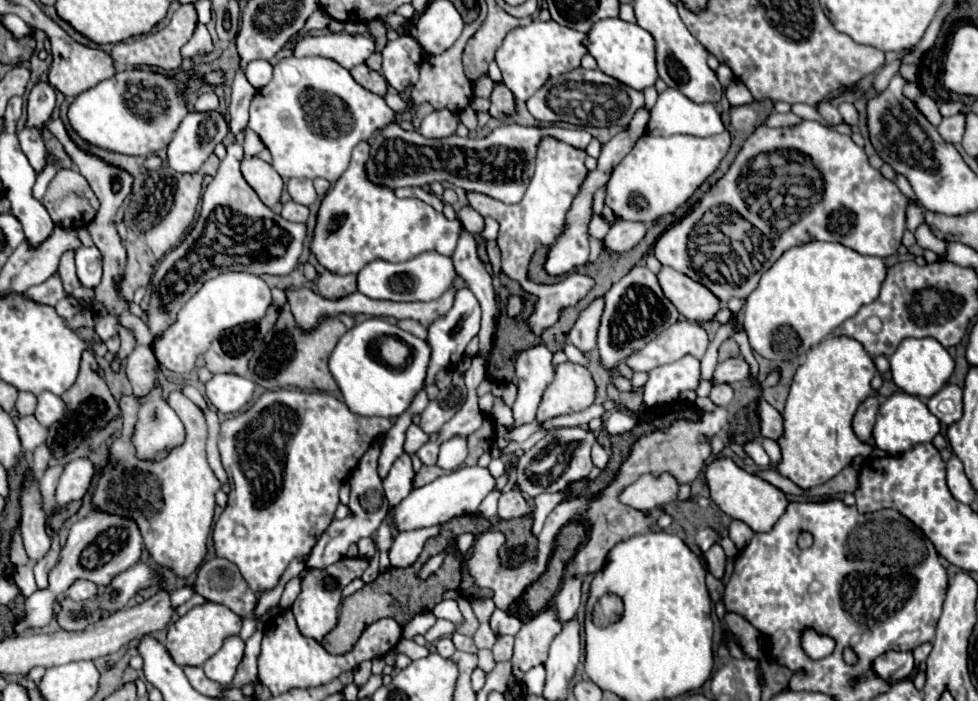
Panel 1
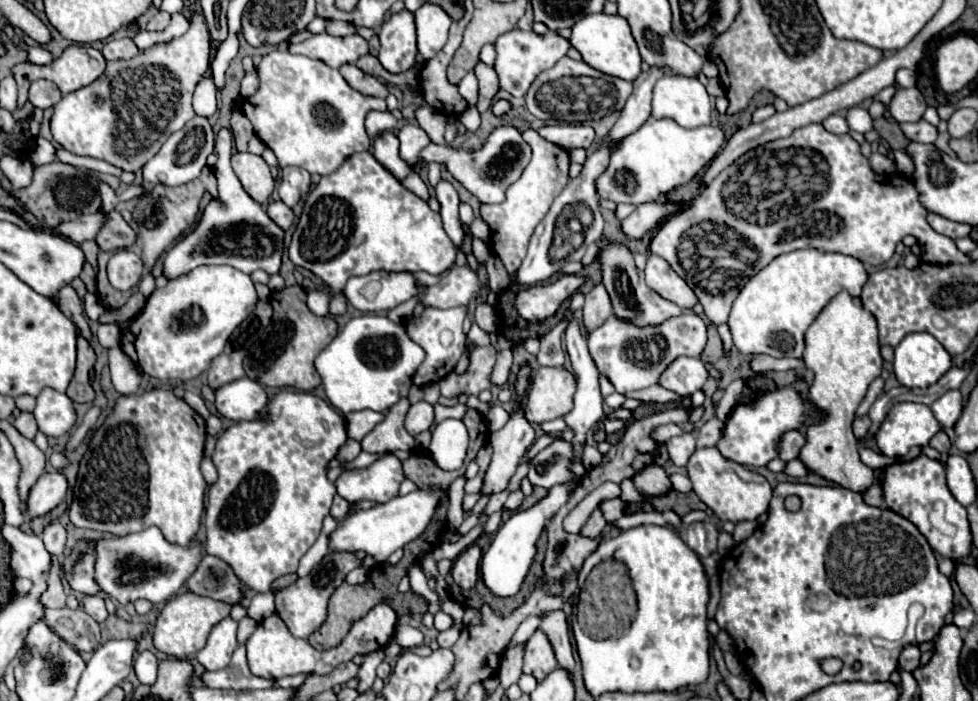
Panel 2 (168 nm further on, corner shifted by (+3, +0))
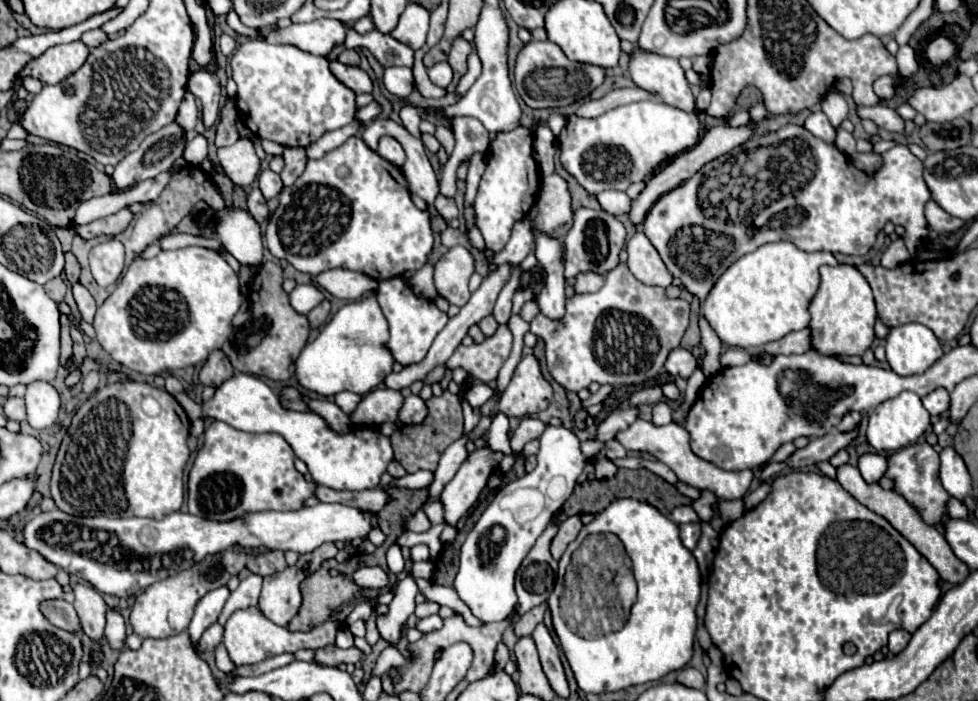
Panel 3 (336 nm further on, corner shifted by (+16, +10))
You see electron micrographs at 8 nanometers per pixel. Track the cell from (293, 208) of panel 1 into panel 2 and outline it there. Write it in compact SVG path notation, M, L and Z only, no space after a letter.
M279 200L279 202L269 202L267 214L269 214L269 218L271 218L277 226L281 226L283 230L291 228L291 224L293 224L293 220L295 220L293 210L291 210L287 204L283 204L281 200Z

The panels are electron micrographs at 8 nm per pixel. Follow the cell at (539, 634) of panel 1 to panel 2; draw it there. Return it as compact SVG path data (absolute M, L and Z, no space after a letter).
M537 628L523 648L523 672L535 676L537 680L543 680L555 666L557 666L557 660L555 660L553 646L549 644L549 638L545 636L545 632Z

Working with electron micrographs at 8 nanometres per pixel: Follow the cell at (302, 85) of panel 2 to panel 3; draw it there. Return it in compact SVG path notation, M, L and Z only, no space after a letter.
M252 38L236 48L230 68L232 80L238 86L236 106L240 120L262 140L308 148L324 132L338 130L354 118L356 94L332 76L324 56Z

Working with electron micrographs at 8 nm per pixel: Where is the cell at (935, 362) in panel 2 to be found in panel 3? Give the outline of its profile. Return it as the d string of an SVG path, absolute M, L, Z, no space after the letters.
M904 324L890 328L886 336L886 358L900 376L926 372L942 358L942 346L934 332L922 324Z

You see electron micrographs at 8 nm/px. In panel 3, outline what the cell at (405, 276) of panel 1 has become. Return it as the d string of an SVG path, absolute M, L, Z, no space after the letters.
M326 270L314 276L314 284L328 290L332 296L336 298L344 298L344 300L358 300L360 296L376 290L378 282L372 280L366 274L360 272L350 272L350 270Z

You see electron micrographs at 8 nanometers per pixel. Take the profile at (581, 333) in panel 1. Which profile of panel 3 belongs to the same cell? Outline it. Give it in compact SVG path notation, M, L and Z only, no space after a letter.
M580 272L580 274L576 276L574 290L576 290L576 292L596 292L596 290L600 290L602 284L604 284L604 276L602 276L602 274Z

